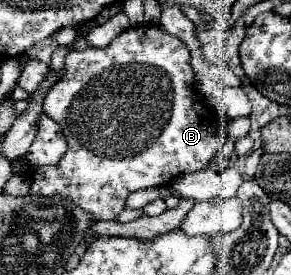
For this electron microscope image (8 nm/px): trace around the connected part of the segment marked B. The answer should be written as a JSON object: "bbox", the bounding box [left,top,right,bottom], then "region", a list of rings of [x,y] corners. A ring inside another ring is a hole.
{"bbox":[31,25,219,219],"region":[[[139,25],[139,27],[131,27],[125,33],[117,35],[107,47],[103,49],[85,49],[85,51],[71,51],[65,57],[65,75],[63,79],[47,93],[45,103],[43,103],[43,111],[45,115],[49,115],[55,123],[61,125],[63,135],[67,137],[67,151],[61,157],[61,161],[57,165],[51,167],[31,167],[31,195],[65,195],[71,197],[81,209],[85,209],[87,213],[91,213],[95,219],[117,219],[117,215],[125,209],[125,201],[131,193],[139,191],[139,189],[147,189],[147,187],[165,187],[169,185],[171,179],[175,179],[177,175],[189,173],[189,171],[199,171],[205,165],[209,165],[211,157],[217,151],[217,143],[213,143],[213,139],[219,133],[219,125],[215,121],[215,117],[211,115],[211,111],[207,111],[207,107],[203,105],[203,101],[199,99],[197,91],[195,91],[195,73],[191,69],[189,63],[189,51],[185,47],[183,41],[179,41],[177,37],[169,35],[163,27],[153,27],[153,25]]]}

